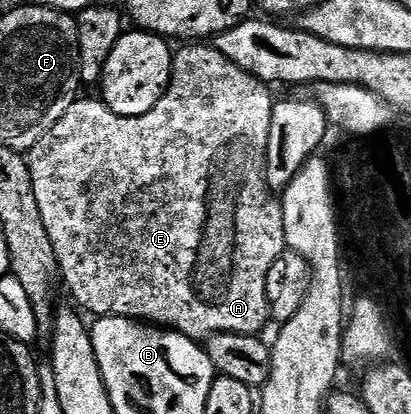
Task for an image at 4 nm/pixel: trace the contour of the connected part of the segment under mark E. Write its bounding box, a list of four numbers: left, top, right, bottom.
[26,43,274,333]

